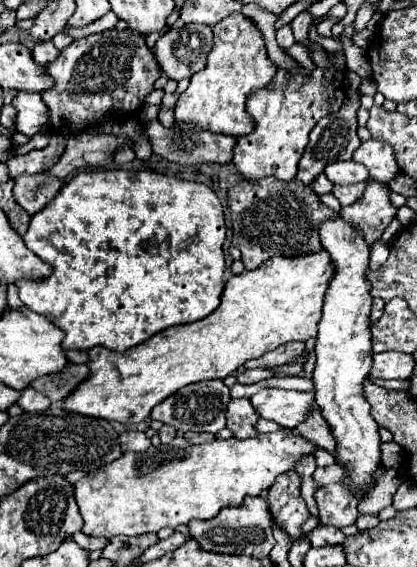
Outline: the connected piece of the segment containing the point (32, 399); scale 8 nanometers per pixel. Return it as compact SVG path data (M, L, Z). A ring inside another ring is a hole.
M25 388L25 390L21 392L19 406L21 406L25 412L41 412L41 410L47 410L47 408L49 408L49 398L43 396L41 392L33 390L33 388Z

